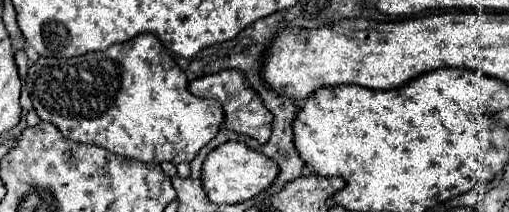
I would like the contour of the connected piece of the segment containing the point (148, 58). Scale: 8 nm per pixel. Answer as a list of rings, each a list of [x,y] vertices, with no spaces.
[[[151,33],[135,35],[125,43],[115,43],[107,51],[87,53],[71,59],[39,57],[29,67],[25,89],[41,121],[57,125],[67,139],[93,143],[115,155],[139,161],[191,163],[203,145],[207,145],[223,125],[223,107],[215,99],[199,99],[189,93],[185,73],[175,65],[161,41]]]

